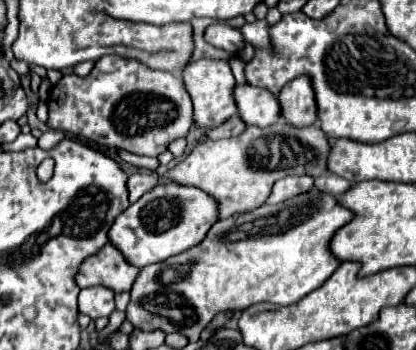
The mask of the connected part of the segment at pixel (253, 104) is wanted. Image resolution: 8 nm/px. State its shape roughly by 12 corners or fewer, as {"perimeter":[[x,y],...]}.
{"perimeter":[[251,84],[235,86],[239,116],[267,128],[281,118],[279,98]]}

